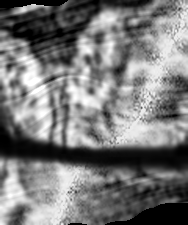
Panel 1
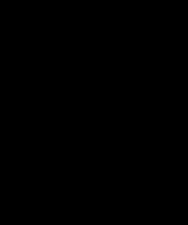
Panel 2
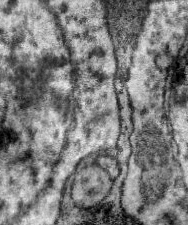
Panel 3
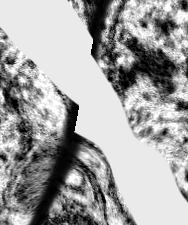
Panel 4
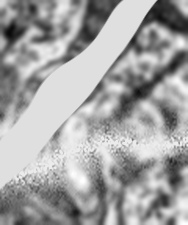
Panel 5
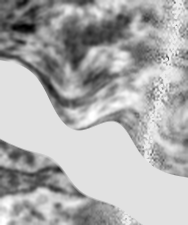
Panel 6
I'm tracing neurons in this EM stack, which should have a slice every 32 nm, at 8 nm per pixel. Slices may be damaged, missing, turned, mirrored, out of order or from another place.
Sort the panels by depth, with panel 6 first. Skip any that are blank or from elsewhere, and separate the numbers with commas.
6, 5, 4, 3, 1

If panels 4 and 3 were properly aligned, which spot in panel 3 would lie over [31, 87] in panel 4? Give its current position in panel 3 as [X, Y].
[156, 65]

